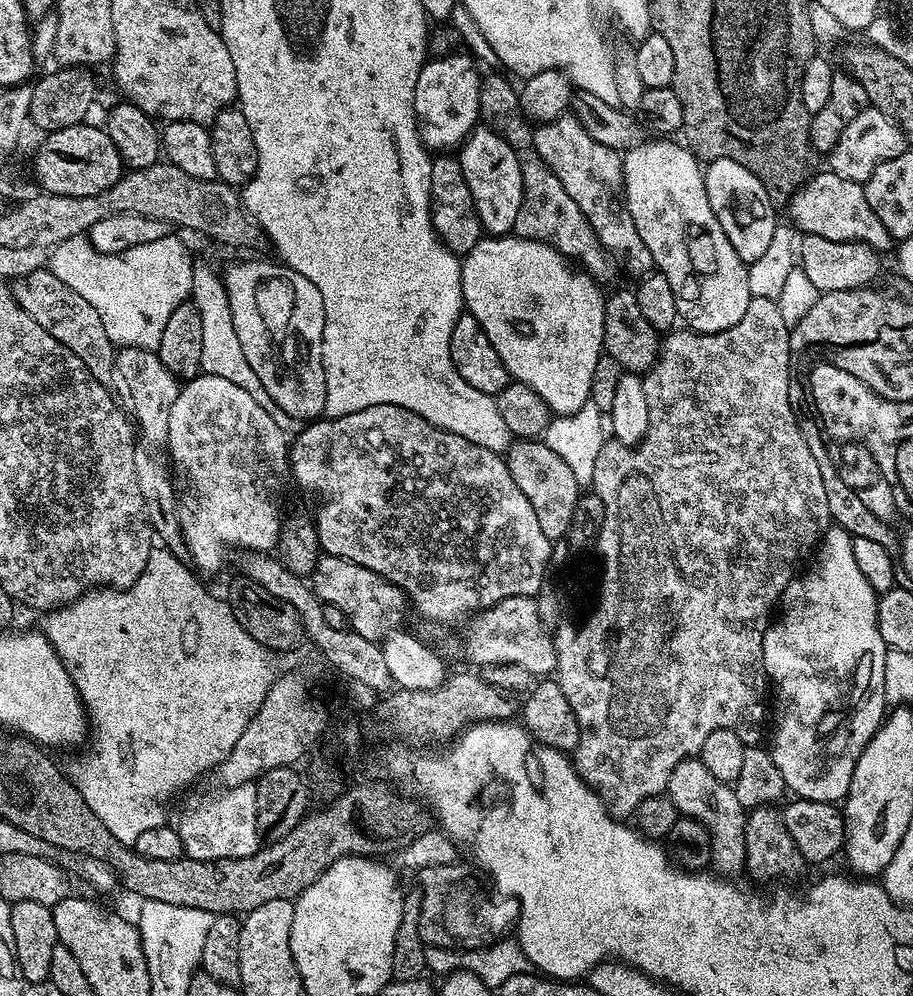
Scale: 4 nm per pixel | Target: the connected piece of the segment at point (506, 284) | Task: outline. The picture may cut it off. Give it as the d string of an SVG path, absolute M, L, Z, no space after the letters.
M518 235L488 236L463 257L462 294L467 315L478 318L486 338L498 350L515 383L525 384L546 402L556 416L569 416L589 403L592 379L604 352L605 293L583 270L577 270L558 250L537 240L523 240Z

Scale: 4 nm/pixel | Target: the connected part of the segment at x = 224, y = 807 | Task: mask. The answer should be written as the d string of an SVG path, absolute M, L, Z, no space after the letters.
M255 783L221 791L217 800L188 812L178 823L184 855L195 860L246 858L259 852L262 837L258 830L258 794Z

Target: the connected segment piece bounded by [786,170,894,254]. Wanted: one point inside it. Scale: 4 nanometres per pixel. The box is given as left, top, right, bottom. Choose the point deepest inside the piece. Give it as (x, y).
(835, 208)

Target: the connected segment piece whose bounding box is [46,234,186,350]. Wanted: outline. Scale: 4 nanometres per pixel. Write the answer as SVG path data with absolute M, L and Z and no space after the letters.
M172 234L166 238L158 238L158 242L146 242L114 254L97 252L84 236L75 236L59 244L48 255L46 268L54 274L54 278L66 282L66 286L70 286L74 294L86 298L86 302L94 306L98 318L102 318L102 326L106 326L106 334L113 345L148 350L153 347L158 332L155 327L148 328L145 332L140 329L140 312L148 308L149 314L158 315L157 317L161 312L156 305L155 294L140 288L140 276L152 284L164 284L172 276L174 283L183 285L186 280L186 266L184 270L184 260L180 257L183 252L183 246Z

